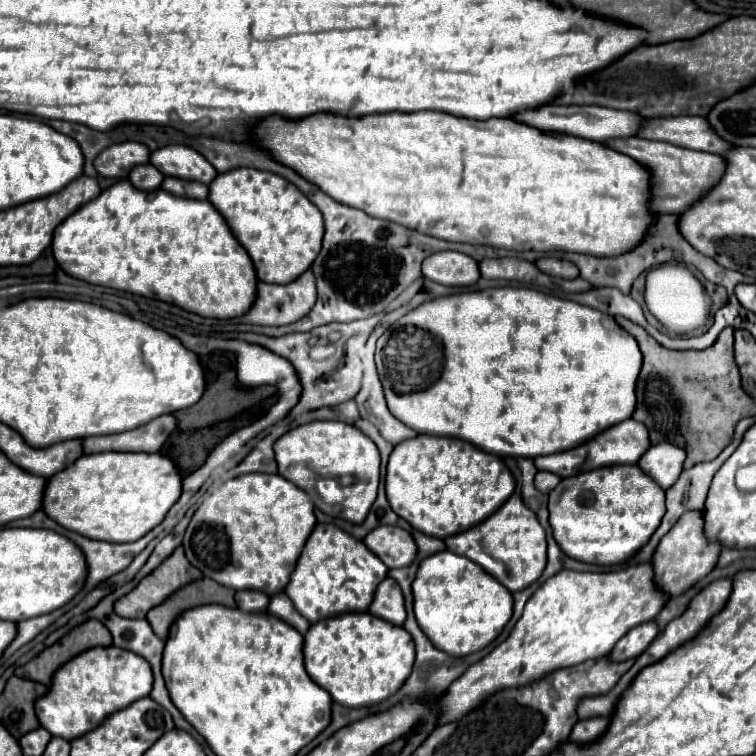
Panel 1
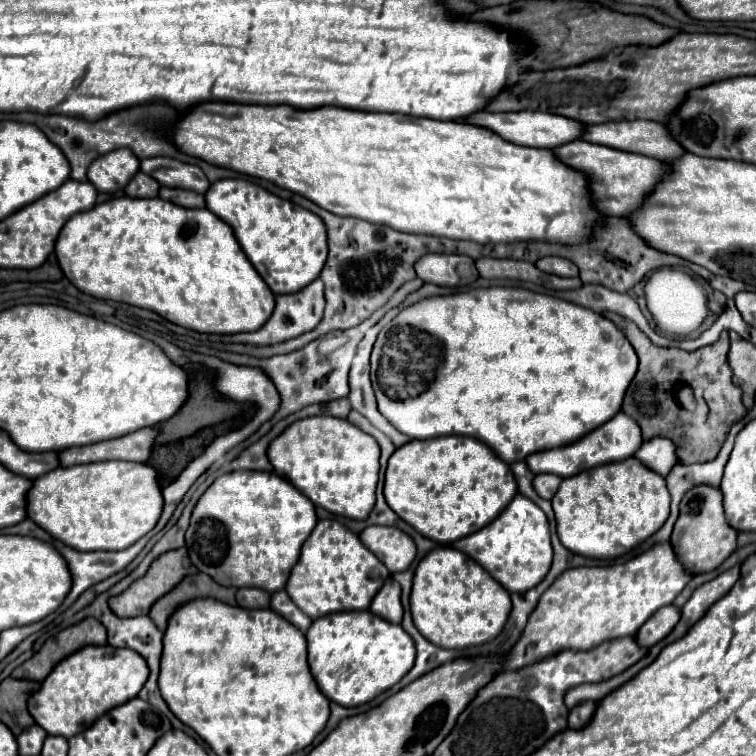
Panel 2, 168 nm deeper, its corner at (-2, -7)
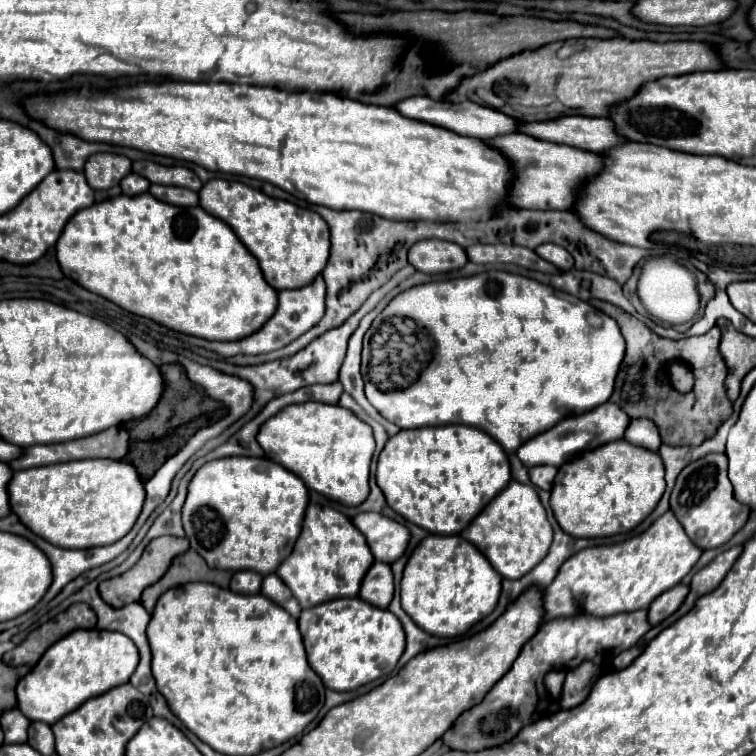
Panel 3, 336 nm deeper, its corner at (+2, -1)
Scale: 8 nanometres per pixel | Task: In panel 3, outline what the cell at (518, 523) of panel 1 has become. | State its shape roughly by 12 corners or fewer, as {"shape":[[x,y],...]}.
{"shape":[[512,480],[462,536],[504,578],[552,544],[536,490]]}

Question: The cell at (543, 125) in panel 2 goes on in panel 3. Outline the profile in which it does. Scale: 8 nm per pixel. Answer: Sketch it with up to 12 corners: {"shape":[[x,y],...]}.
{"shape":[[428,96],[396,102],[406,118],[488,140],[518,130],[498,110],[436,102]]}

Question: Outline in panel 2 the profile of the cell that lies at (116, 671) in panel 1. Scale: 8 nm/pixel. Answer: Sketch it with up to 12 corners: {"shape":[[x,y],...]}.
{"shape":[[88,646],[60,662],[28,710],[72,738],[136,698],[138,652]]}

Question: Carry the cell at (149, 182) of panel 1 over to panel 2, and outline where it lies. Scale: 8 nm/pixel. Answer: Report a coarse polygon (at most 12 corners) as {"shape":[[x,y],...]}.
{"shape":[[138,172],[126,186],[132,198],[156,198],[160,184]]}

